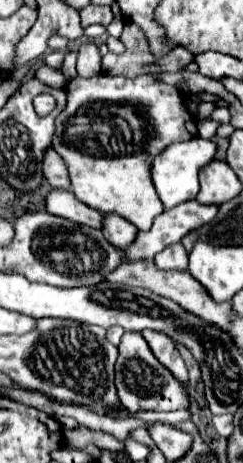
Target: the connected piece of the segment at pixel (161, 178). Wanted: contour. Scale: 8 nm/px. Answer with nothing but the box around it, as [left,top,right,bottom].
[151,137,217,209]

